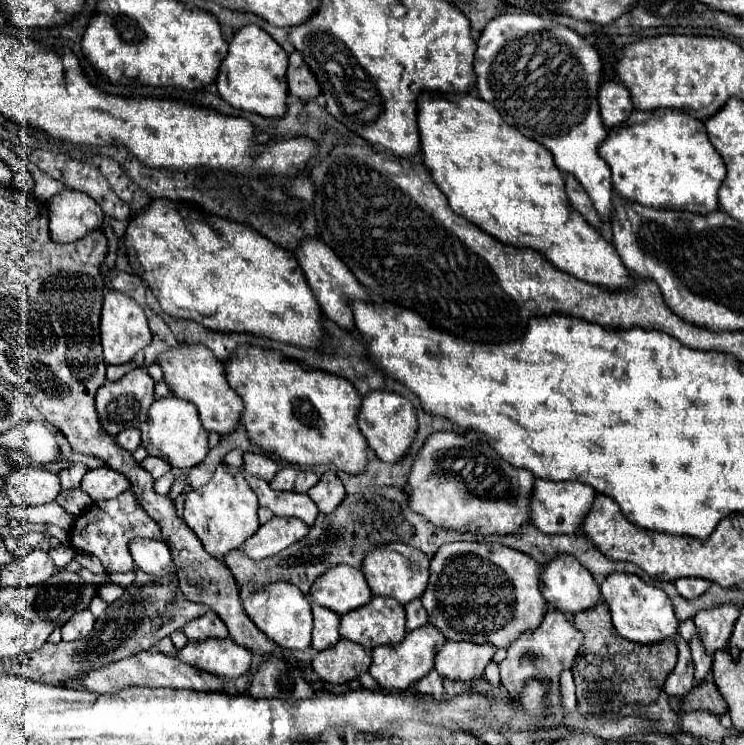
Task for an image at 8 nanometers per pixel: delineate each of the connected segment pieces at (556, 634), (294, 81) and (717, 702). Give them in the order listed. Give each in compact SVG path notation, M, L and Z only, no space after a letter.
M550 608L542 620L542 624L536 630L528 630L526 634L520 634L518 640L514 640L514 644L508 648L508 654L504 658L504 662L500 662L500 678L502 678L502 686L508 690L508 694L512 698L518 698L522 694L522 688L526 684L528 678L536 678L536 680L548 680L550 684L550 692L558 694L558 696L550 696L550 718L548 724L560 724L564 718L564 708L562 708L562 694L560 694L560 674L562 670L570 670L578 650L582 644L582 632L578 628L574 628L572 622L566 620L566 616L560 610Z
M294 52L290 56L288 66L288 90L292 96L302 100L312 100L320 96L320 84L316 82L314 74L310 72L308 64L304 62L300 52Z
M712 680L696 684L688 696L670 698L670 706L674 712L680 712L680 714L692 712L692 710L708 710L716 716L724 716L728 712L726 700L722 698L722 694L718 692Z

